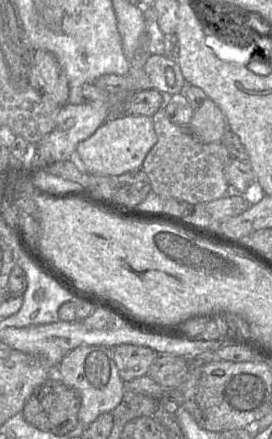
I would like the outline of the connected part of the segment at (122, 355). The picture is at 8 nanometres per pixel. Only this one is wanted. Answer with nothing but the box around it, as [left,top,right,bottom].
[113,344,159,383]

